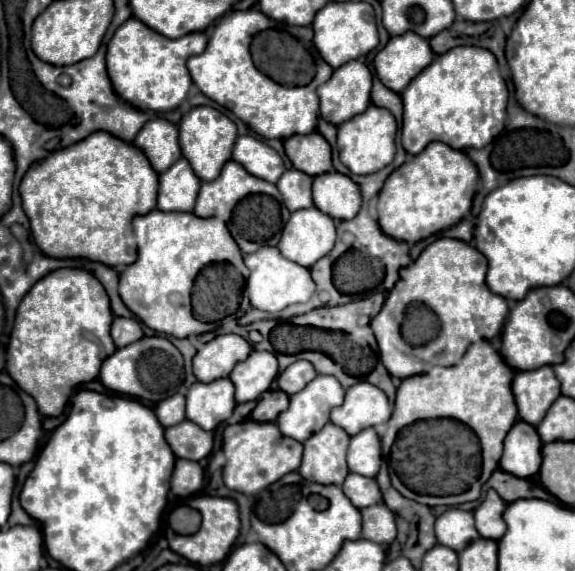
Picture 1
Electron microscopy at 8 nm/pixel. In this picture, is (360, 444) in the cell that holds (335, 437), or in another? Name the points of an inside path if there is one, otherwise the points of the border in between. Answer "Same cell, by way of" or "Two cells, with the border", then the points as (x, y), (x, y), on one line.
Two cells, with the border (350, 437), (348, 453), (346, 456), (347, 465), (350, 469), (350, 472)

